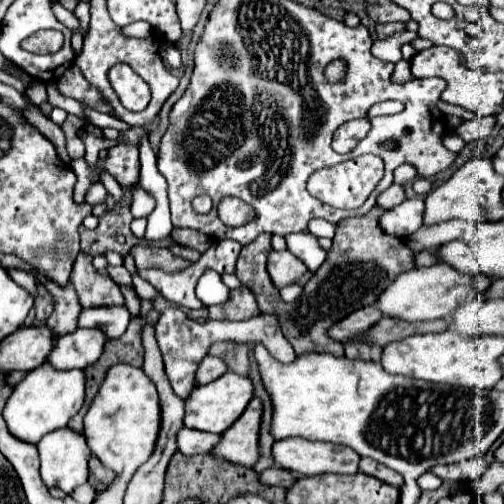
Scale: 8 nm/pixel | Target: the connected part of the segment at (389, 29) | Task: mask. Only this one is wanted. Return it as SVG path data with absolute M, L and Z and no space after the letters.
M392 22L392 23L385 23L385 24L378 23L376 25L375 30L376 30L378 39L384 39L396 32L404 31L405 24L400 22Z

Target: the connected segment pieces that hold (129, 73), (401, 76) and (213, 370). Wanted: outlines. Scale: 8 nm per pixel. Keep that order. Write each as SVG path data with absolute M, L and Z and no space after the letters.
M118 63L108 72L108 79L122 105L130 111L142 111L151 100L149 85L129 65Z
M398 61L394 65L394 73L392 73L392 81L394 83L406 83L406 81L412 81L414 75L410 73L410 63L408 61Z
M208 355L200 367L198 367L198 373L196 373L196 383L198 385L206 385L206 383L212 383L214 379L218 379L220 375L224 375L228 371L228 365L220 359L220 357L212 357Z

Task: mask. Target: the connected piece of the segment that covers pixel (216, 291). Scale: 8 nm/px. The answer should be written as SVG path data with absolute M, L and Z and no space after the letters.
M206 269L196 285L196 295L204 305L218 305L226 299L226 287L220 281L220 273Z

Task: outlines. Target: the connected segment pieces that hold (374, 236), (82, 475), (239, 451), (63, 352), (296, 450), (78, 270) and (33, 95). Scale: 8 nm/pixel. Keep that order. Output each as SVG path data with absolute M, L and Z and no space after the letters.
M376 205L368 215L344 219L336 225L336 235L326 261L304 285L302 295L294 303L282 301L266 271L266 259L272 251L270 235L258 235L250 245L242 247L236 263L236 277L254 293L262 313L278 317L284 337L298 355L308 351L344 355L342 343L328 337L328 327L360 307L374 305L380 297L380 291L384 291L384 287L388 287L396 275L414 269L414 251L406 245L406 239L392 237L380 229L378 219L382 213L384 209Z
M68 427L60 431L52 431L52 435L44 435L38 443L40 453L40 475L46 483L46 487L60 487L70 495L76 487L84 485L88 481L88 459L92 459L92 451L86 445L86 437L82 433L76 433Z
M254 397L244 415L226 431L222 433L222 441L212 451L212 455L224 457L236 465L252 467L260 457L258 437L260 437L260 423L262 423L262 401Z
M76 329L58 339L54 351L48 355L48 363L58 369L84 369L96 363L106 341L108 337L100 329Z
M282 439L272 447L278 467L296 473L298 477L320 473L356 473L360 455L350 447L336 443L316 443L310 439Z
M80 253L74 271L70 275L82 307L102 307L102 305L122 305L124 297L112 279L100 275L92 265L92 255Z
M37 81L30 87L27 87L25 93L37 106L40 106L42 103L48 101L46 84L43 82Z

